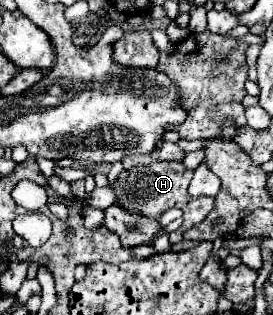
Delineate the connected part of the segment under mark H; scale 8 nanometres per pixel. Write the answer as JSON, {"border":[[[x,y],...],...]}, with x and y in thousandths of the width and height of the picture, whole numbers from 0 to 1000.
{"border":[[[557,514],[549,527],[505,527],[484,540],[454,540],[440,552],[440,565],[418,584],[418,616],[425,616],[425,648],[454,654],[462,667],[527,679],[542,692],[586,692],[593,673],[608,673],[615,660],[659,660],[674,673],[674,711],[659,730],[623,737],[623,768],[659,768],[674,730],[703,724],[711,711],[740,705],[755,692],[755,679],[777,667],[784,654],[784,629],[769,622],[733,622],[733,629],[703,629],[689,616],[689,584],[703,571],[703,540],[689,540],[667,514]]]}

